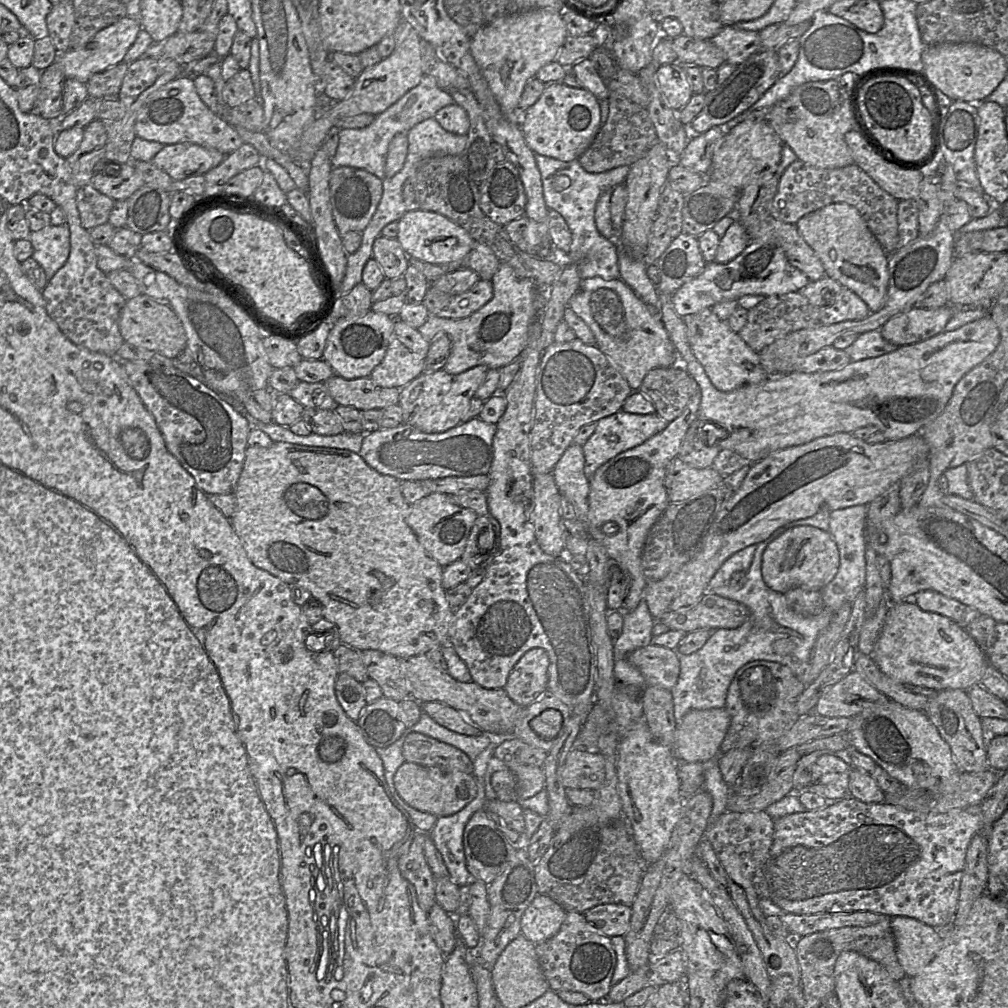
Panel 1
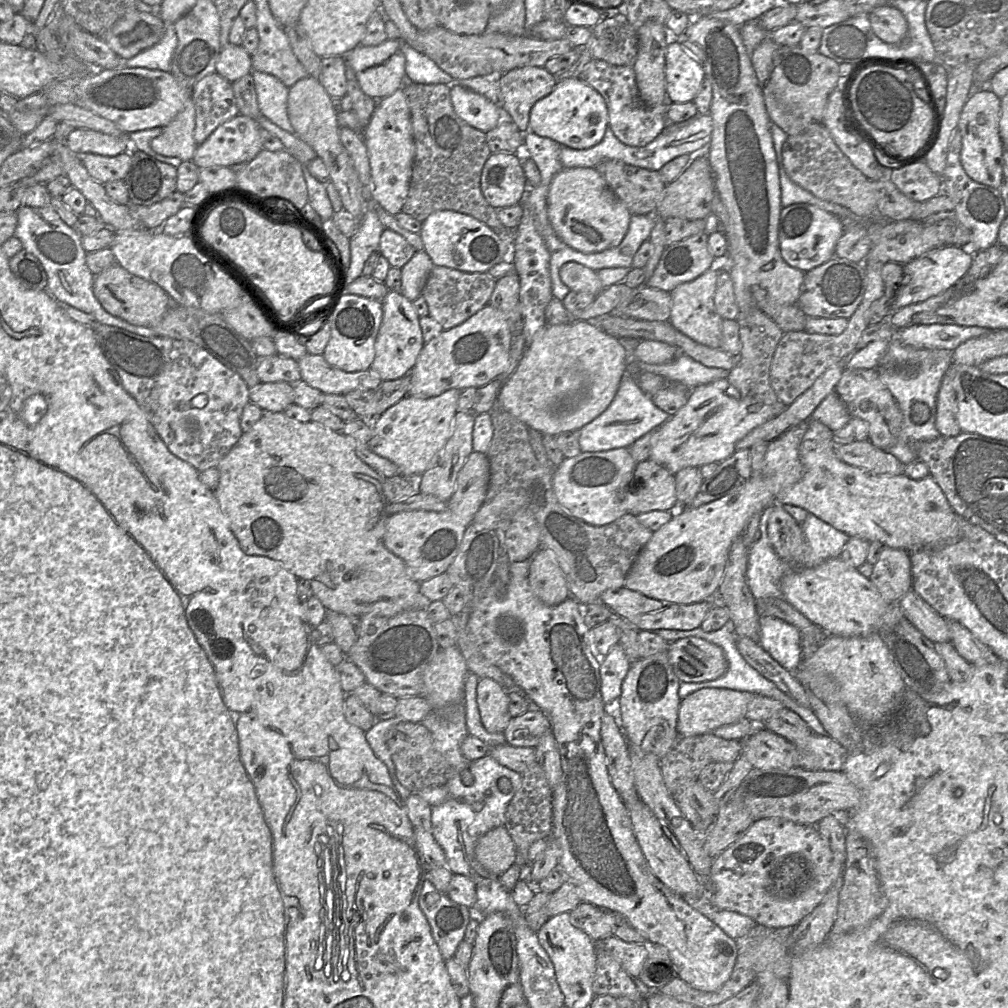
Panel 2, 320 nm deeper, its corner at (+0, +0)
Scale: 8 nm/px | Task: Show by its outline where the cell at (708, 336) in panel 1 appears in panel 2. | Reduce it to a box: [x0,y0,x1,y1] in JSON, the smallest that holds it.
[670,265,723,348]

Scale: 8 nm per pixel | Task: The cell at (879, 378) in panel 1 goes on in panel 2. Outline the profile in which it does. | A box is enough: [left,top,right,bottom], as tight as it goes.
[650,378,786,476]

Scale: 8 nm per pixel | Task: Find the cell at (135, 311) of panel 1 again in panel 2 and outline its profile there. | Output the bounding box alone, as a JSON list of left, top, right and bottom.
[93,262,172,326]

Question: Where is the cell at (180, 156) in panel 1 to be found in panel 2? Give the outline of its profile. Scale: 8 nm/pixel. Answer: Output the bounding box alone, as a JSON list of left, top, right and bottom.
[192,114,263,168]

